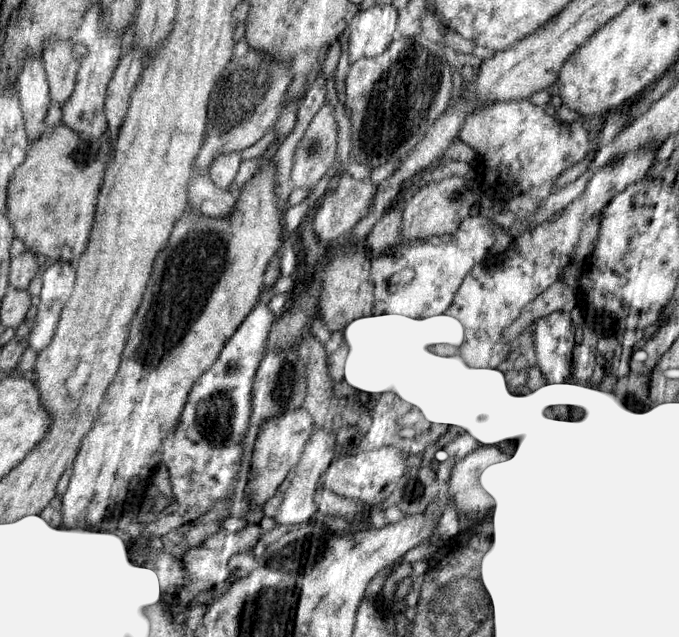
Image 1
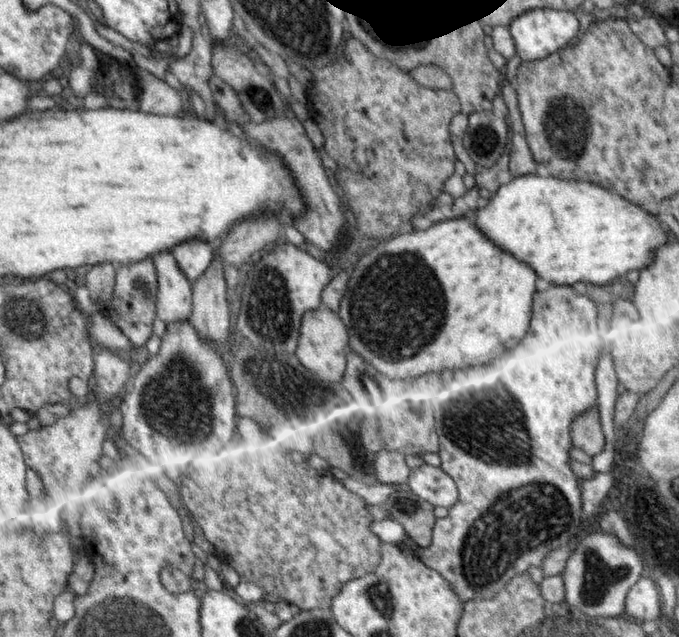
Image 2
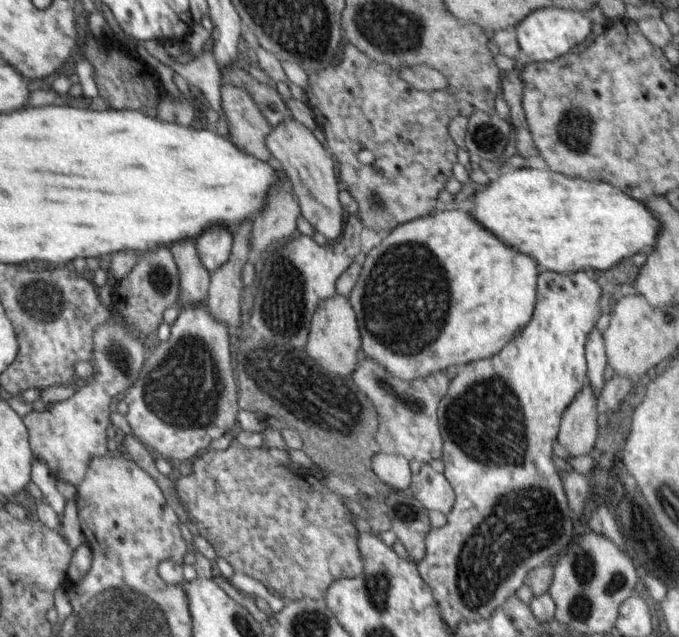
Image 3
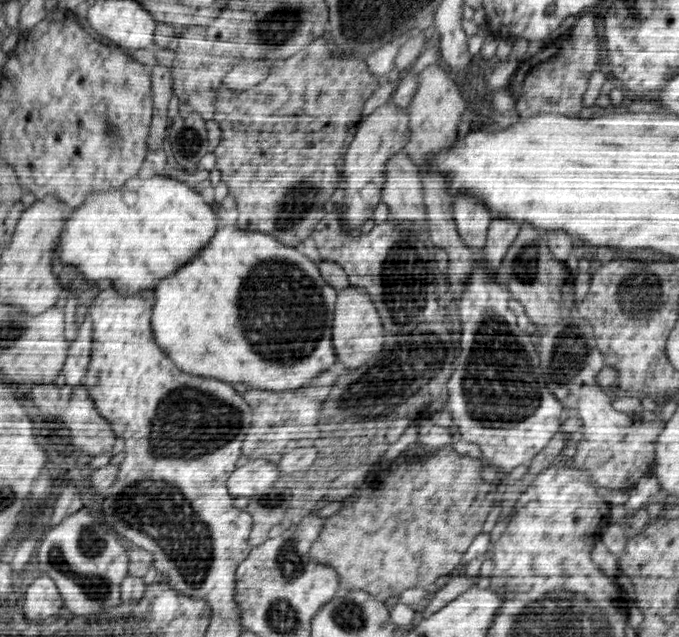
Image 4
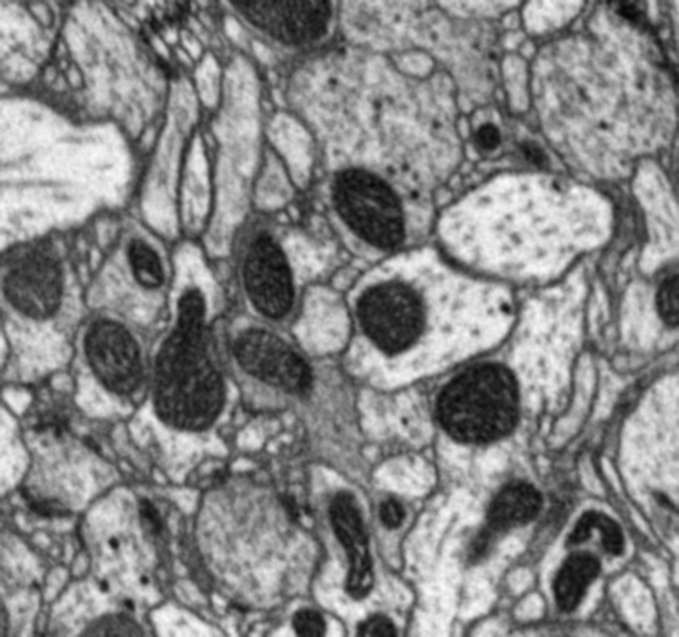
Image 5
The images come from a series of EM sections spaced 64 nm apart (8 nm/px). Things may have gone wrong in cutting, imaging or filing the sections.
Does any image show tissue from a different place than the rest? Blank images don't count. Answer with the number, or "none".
1

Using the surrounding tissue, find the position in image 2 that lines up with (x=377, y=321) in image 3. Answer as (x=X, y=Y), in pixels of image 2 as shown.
(x=362, y=328)

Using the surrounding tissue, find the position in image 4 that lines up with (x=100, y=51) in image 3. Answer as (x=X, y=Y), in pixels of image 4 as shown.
(x=575, y=59)

